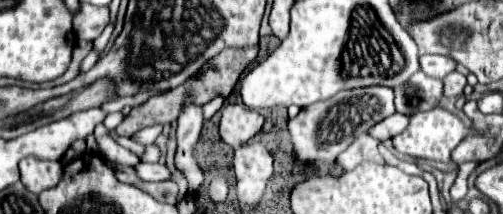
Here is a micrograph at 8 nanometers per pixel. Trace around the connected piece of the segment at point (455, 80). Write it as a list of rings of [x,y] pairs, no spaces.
[[[452,71],[442,81],[444,81],[444,95],[446,97],[458,97],[458,95],[462,95],[462,89],[466,85],[466,77],[462,73]]]

